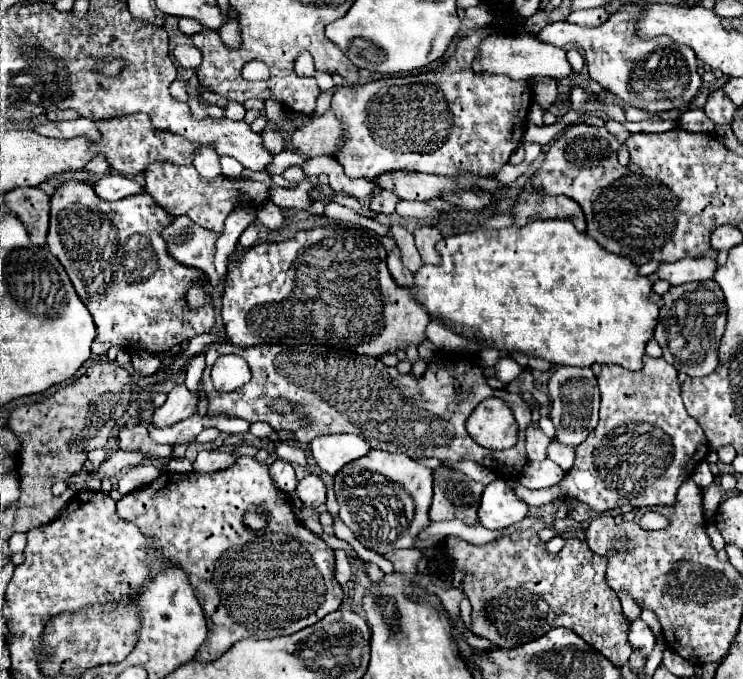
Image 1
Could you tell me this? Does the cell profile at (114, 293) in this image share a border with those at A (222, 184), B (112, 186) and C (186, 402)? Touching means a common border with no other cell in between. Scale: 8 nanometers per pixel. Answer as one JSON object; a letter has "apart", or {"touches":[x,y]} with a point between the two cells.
{"A":{"touches":[157,203]},"B":{"touches":[100,195]},"C":"apart"}

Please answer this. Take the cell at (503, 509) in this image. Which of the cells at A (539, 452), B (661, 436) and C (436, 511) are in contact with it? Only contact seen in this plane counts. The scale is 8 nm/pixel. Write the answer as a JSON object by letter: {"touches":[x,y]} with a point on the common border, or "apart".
{"A":"apart","B":{"touches":[520,499]},"C":{"touches":[479,504]}}

